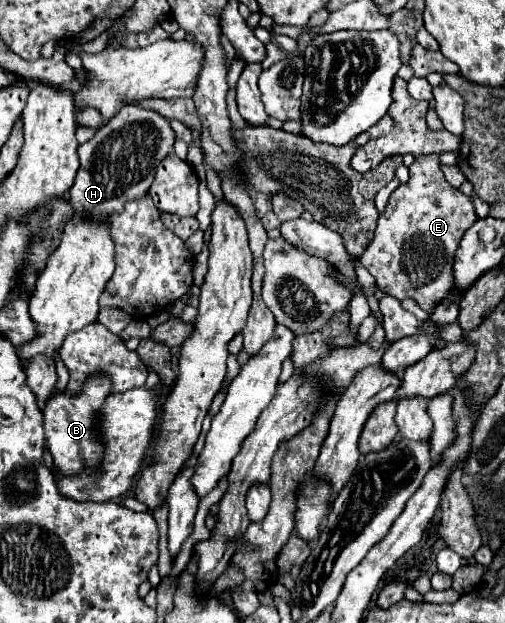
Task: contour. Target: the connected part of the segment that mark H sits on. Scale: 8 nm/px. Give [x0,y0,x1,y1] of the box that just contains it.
[18,106,176,366]

